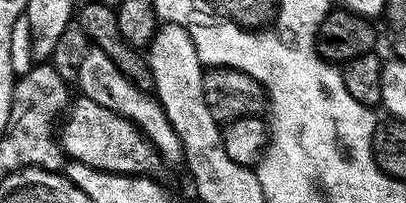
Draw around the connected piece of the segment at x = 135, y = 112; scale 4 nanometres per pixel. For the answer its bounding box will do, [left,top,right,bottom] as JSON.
[76,47,185,165]

